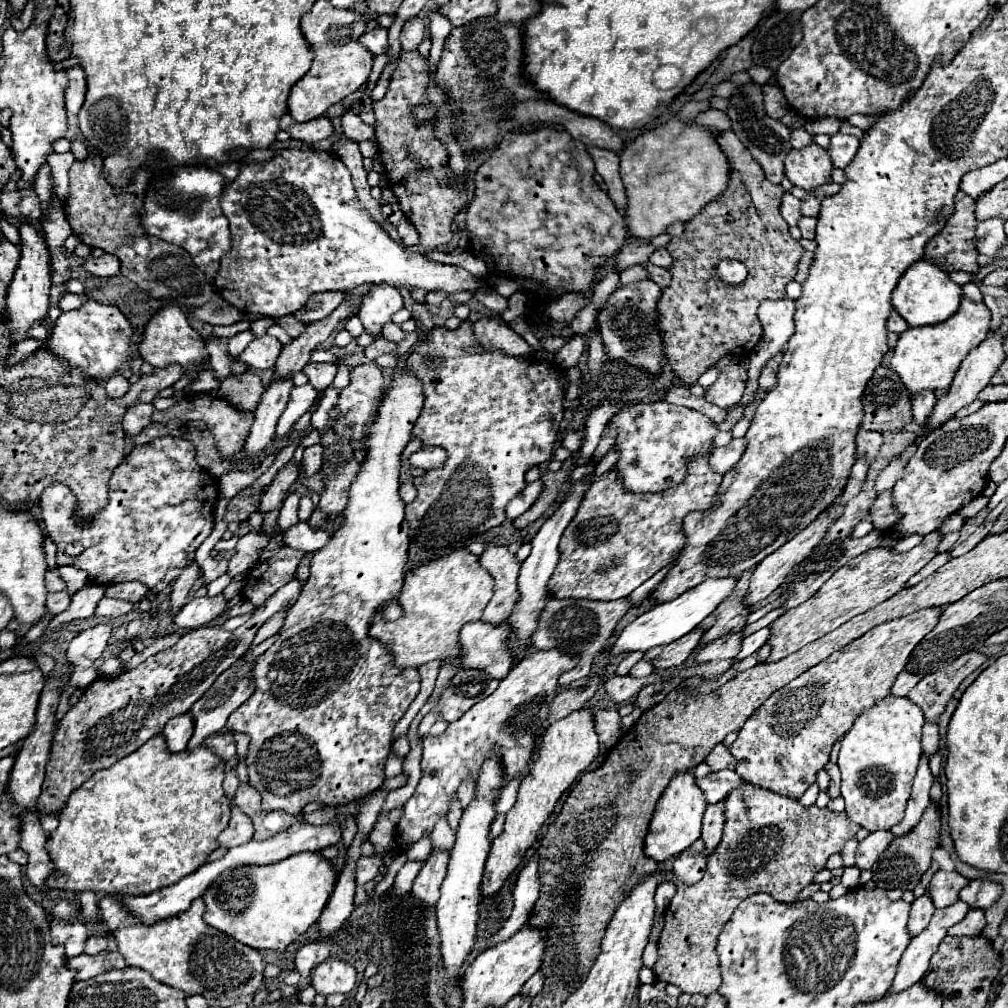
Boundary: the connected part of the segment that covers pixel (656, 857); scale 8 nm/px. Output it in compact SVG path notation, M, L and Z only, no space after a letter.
M685 771L681 775L675 775L665 793L661 795L661 799L657 801L653 819L649 823L649 831L645 835L645 845L643 845L645 855L651 857L655 863L665 863L667 859L691 847L701 837L701 821L705 807L707 807L705 797L701 795L701 791L697 791L693 773Z

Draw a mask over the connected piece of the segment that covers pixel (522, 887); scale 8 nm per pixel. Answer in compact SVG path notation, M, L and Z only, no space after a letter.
M535 855L525 863L525 867L519 873L517 885L513 889L513 905L515 907L511 911L511 917L507 919L503 929L495 937L489 939L487 945L491 947L499 941L505 941L513 933L517 933L523 927L523 923L529 919L537 899L539 899L539 879L537 879L537 855Z

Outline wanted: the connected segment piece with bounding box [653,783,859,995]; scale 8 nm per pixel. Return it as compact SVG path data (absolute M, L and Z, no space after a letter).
M743 783L741 787L735 787L727 797L727 821L723 829L721 843L713 851L705 877L695 885L685 885L675 879L673 871L665 871L665 881L671 881L677 885L677 893L669 903L669 911L665 911L665 927L661 931L657 949L659 959L653 965L653 973L657 979L667 981L671 985L681 987L683 993L701 993L709 995L719 989L721 975L719 975L719 959L717 959L717 937L721 933L721 927L727 923L727 919L733 915L735 907L755 893L767 893L779 903L793 903L797 895L807 887L815 873L821 871L827 863L827 859L833 853L839 853L843 845L855 837L859 831L859 825L853 823L845 813L833 813L829 809L803 807L797 799L789 799L783 795L777 795L773 791L761 789L751 783Z

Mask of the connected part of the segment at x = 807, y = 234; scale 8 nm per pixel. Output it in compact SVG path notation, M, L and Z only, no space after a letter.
M801 217L797 226L801 229L805 239L815 239L815 227L817 227L817 219L815 217Z

